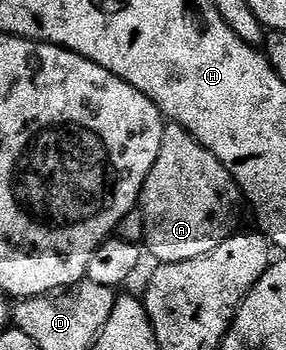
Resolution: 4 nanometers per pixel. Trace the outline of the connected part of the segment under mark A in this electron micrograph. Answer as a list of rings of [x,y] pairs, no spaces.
[[[166,125],[163,132],[163,144],[159,148],[159,156],[147,176],[141,189],[139,208],[145,221],[144,249],[158,263],[178,262],[179,260],[195,260],[195,256],[207,256],[214,248],[219,248],[223,240],[227,240],[238,229],[237,217],[243,210],[243,195],[237,181],[203,148],[203,144],[195,141],[184,128]]]

